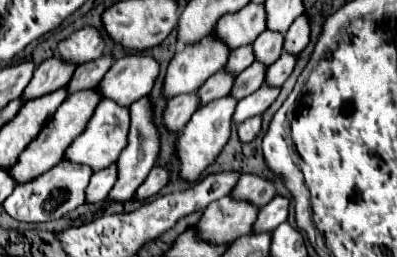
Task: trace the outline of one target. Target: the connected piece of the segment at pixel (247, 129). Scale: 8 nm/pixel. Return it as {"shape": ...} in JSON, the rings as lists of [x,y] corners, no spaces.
{"shape":[[[253,116],[253,118],[245,120],[245,122],[241,122],[239,128],[237,128],[239,138],[241,138],[243,142],[251,142],[251,140],[259,134],[259,130],[261,130],[261,122],[263,122],[261,116]]]}

